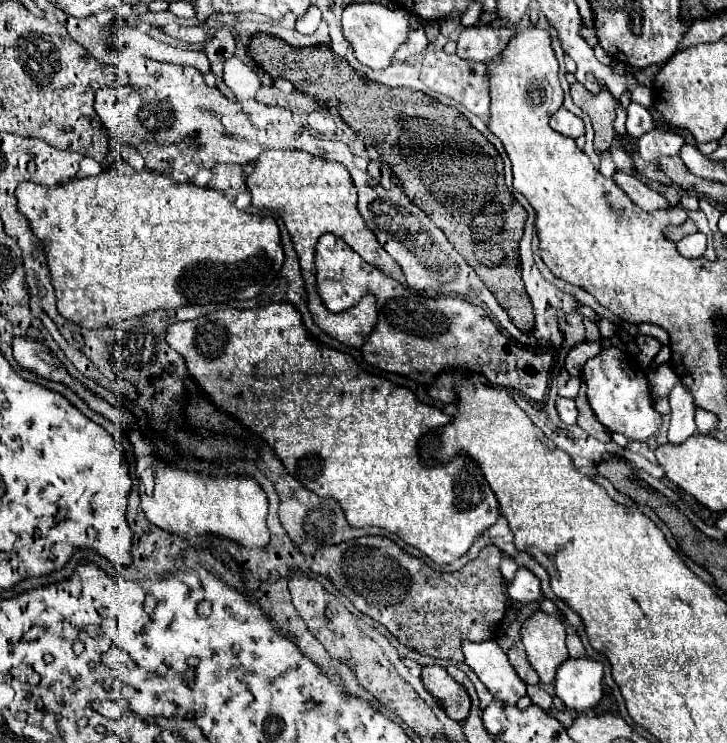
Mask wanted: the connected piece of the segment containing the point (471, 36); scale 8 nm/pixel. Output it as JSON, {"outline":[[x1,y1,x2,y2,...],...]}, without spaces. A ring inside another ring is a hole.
{"outline":[[471,26,461,32,457,40,457,56,465,60,479,60,479,62,493,62,501,58,501,52,507,48,509,40,513,38,511,28,491,28,491,26]]}

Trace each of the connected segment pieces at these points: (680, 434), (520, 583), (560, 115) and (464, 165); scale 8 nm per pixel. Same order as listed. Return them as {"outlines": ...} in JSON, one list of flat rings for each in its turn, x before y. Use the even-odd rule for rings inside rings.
{"outlines":[[[679,384,669,394,671,404,671,426,669,426,669,442,681,444,689,436,695,434,695,406,689,392]],[[519,566,515,578,509,584,509,596,515,602,527,604,541,598,541,582,539,578,525,566]],[[559,108,553,118,551,118,551,128,557,130,559,134,563,136,569,136,569,138,579,138,585,134,585,124,579,116,575,116,573,112,565,110,565,108]],[[253,34,249,54,271,78,289,80,299,92,327,104,329,110,335,110,345,124,363,138,365,146,373,146,379,152,379,160,391,166,409,200,413,200,437,228,443,228,457,252,485,236,485,224,477,220,479,214,505,212,505,216,501,216,501,232,497,232,497,244,501,244,501,256,505,256,505,260,497,260,497,264,475,260,471,268,495,294,497,302,521,332,533,328,535,316,521,280,519,264,519,240,527,212,505,186,503,160,495,146,473,128,457,108,443,106,435,98,411,88,375,84,359,76,351,64,339,58,329,46,293,48,271,34]]]}

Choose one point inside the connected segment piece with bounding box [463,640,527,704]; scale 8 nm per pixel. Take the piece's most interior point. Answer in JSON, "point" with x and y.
{"point":[487,660]}

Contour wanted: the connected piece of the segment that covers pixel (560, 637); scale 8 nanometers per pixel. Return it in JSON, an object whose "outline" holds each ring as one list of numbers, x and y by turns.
{"outline":[[537,610,523,622,521,642,541,682,551,684,555,680,557,666,569,658,565,646,565,624,561,616]]}

